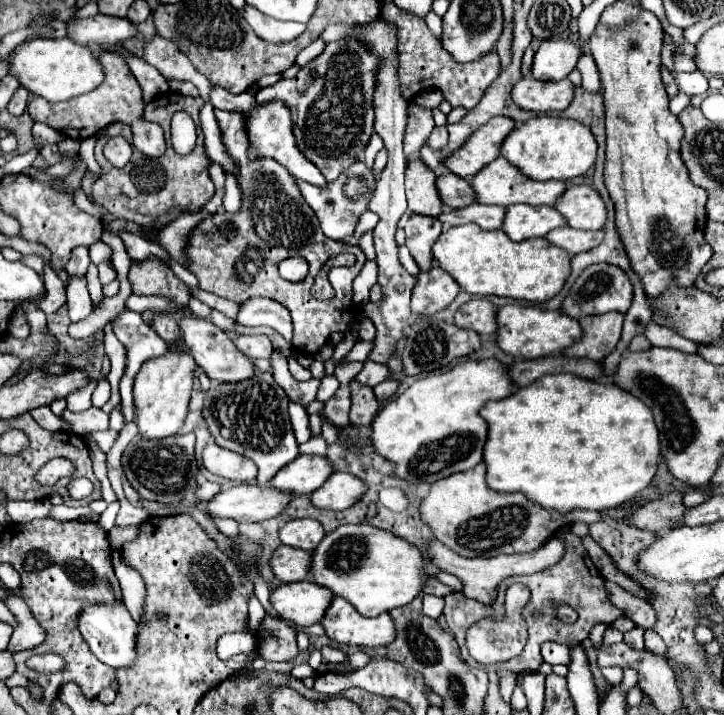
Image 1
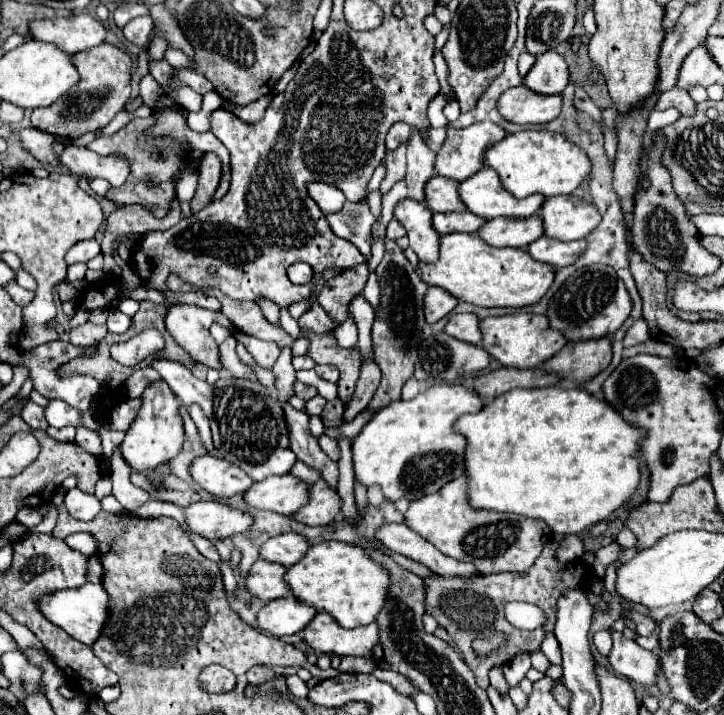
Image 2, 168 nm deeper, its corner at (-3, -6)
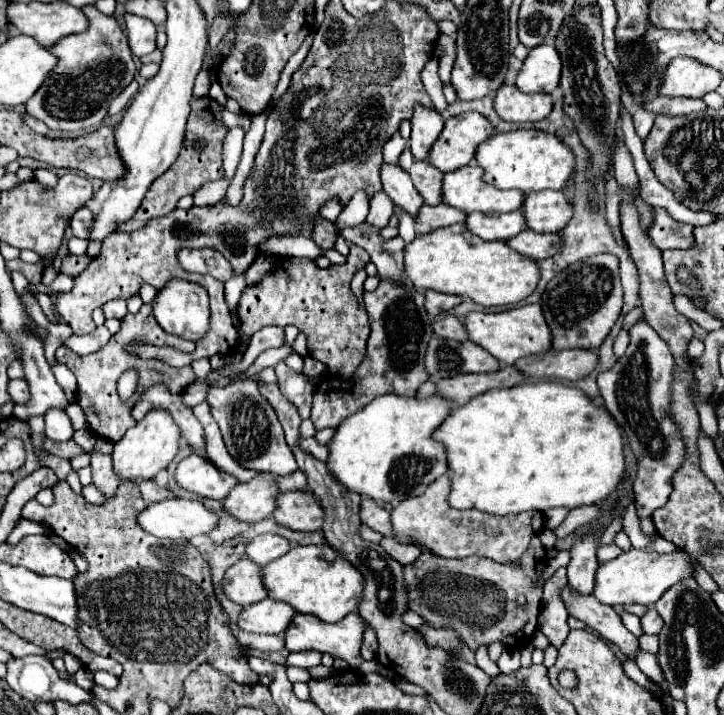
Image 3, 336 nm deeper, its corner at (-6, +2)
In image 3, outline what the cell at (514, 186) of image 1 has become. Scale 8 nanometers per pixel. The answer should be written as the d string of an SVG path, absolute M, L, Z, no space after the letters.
M466 165L452 173L446 173L442 187L444 203L464 213L508 213L522 207L522 191L500 191L498 187L486 183L482 177L484 169L478 165Z

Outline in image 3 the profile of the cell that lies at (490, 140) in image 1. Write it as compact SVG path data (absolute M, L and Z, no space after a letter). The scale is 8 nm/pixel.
M480 113L448 117L428 161L444 173L456 171L474 159L478 145L490 135L494 135L494 127Z

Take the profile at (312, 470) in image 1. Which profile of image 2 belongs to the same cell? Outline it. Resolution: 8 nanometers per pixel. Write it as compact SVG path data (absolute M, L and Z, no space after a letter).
M271 475L253 483L245 491L245 503L253 509L267 509L279 515L291 515L307 503L309 485L299 483L293 475Z

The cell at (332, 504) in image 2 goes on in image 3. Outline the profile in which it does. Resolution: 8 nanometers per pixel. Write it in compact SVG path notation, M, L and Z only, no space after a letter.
M310 489L286 491L280 495L278 509L272 517L290 529L316 531L324 523L324 507Z

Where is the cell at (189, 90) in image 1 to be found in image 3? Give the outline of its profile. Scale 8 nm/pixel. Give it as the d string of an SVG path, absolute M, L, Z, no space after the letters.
M124 15L126 29L128 29L128 43L134 55L142 57L156 49L156 25L146 17L138 15Z

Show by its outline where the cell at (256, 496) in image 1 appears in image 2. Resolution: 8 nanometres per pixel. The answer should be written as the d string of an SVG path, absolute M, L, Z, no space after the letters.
M199 501L199 503L191 503L183 509L185 513L185 523L187 523L187 529L195 535L201 535L205 539L227 539L229 535L235 535L235 533L243 533L245 529L249 529L249 525L253 523L251 515L249 513L243 513L243 511L237 511L225 503L219 503L219 501Z

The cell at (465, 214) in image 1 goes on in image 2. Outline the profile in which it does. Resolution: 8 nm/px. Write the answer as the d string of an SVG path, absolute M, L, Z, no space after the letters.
M453 211L453 213L435 213L433 215L433 227L445 235L453 231L467 231L467 233L477 233L477 229L483 225L483 219L469 211Z

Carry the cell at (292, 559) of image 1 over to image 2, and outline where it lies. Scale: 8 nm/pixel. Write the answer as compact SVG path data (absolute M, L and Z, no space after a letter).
M259 559L253 563L249 575L245 577L245 589L253 597L261 599L263 603L279 599L279 597L287 597L291 593L283 581L283 573L285 573L283 565Z

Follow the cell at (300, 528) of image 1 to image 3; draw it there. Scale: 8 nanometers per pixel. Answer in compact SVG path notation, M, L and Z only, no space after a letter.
M266 533L256 537L252 543L248 543L246 547L246 557L256 561L258 565L268 565L270 561L286 555L290 551L290 541L274 535L274 533Z

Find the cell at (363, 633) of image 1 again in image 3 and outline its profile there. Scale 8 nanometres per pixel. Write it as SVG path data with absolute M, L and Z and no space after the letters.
M298 613L286 629L286 649L290 651L316 649L320 653L330 653L332 657L340 657L348 661L349 666L360 673L380 673L382 668L377 659L366 661L362 658L360 653L362 639L364 639L364 619L358 613L346 615L340 623L326 623L326 621L320 621L316 615Z

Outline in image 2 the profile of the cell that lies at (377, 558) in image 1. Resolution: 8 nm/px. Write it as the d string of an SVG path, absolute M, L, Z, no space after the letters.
M337 541L309 547L303 559L285 571L283 579L297 601L307 603L317 613L327 611L345 629L371 623L381 611L389 587L389 573L371 561L359 545Z

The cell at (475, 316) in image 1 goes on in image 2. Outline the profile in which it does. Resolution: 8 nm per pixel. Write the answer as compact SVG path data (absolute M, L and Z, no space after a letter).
M461 313L461 315L453 315L449 319L449 323L443 329L447 335L471 343L471 345L479 345L481 343L481 331L479 331L479 319L477 315L471 313Z

